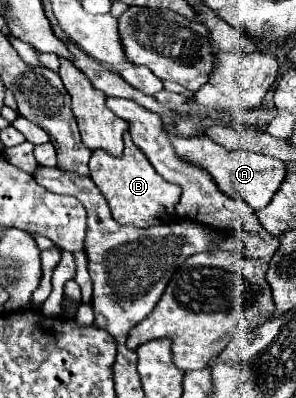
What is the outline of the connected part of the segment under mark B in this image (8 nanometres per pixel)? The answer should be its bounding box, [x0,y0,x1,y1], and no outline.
[89,132,181,228]

